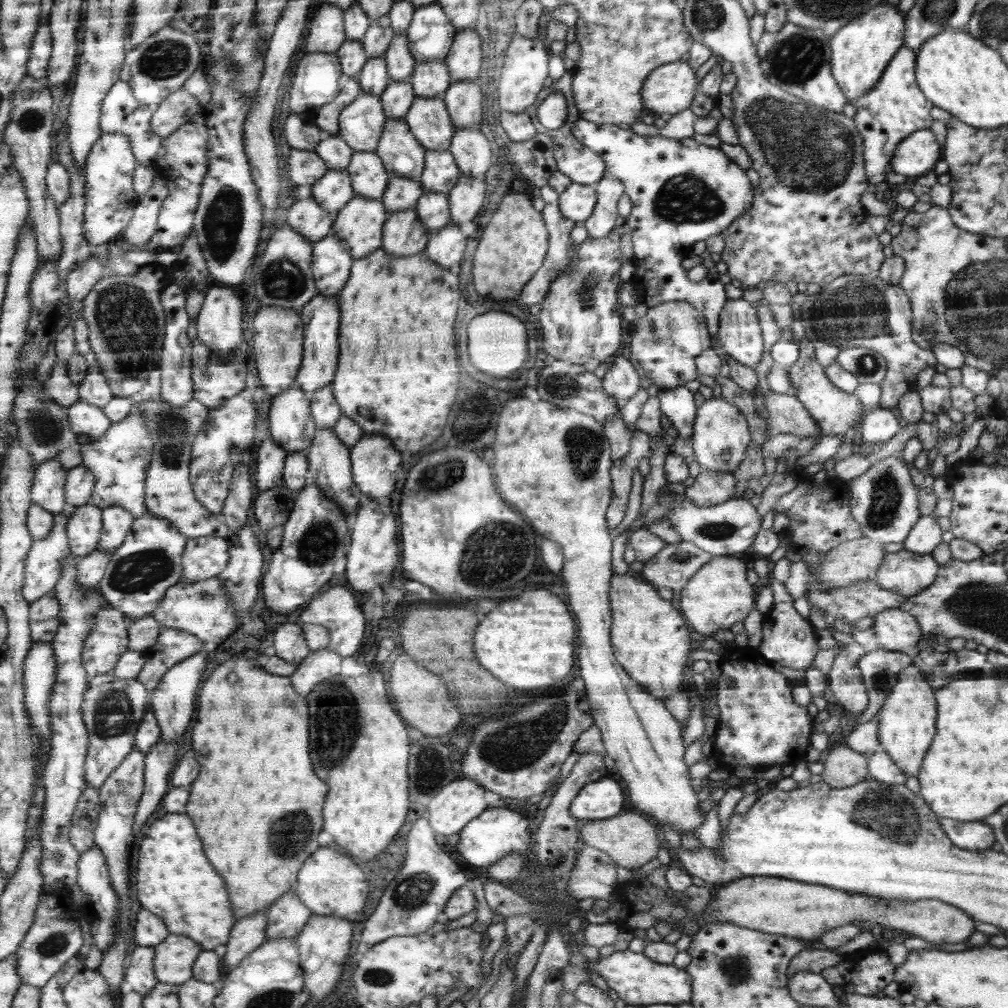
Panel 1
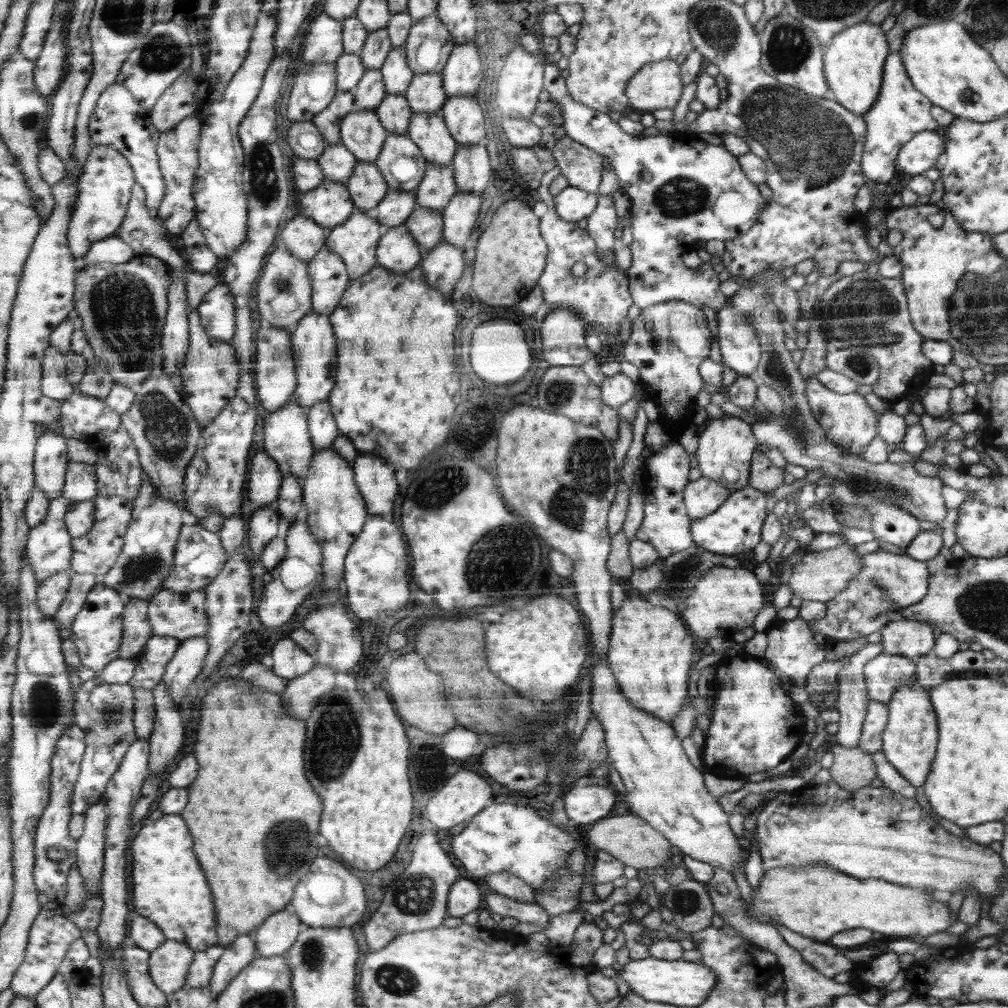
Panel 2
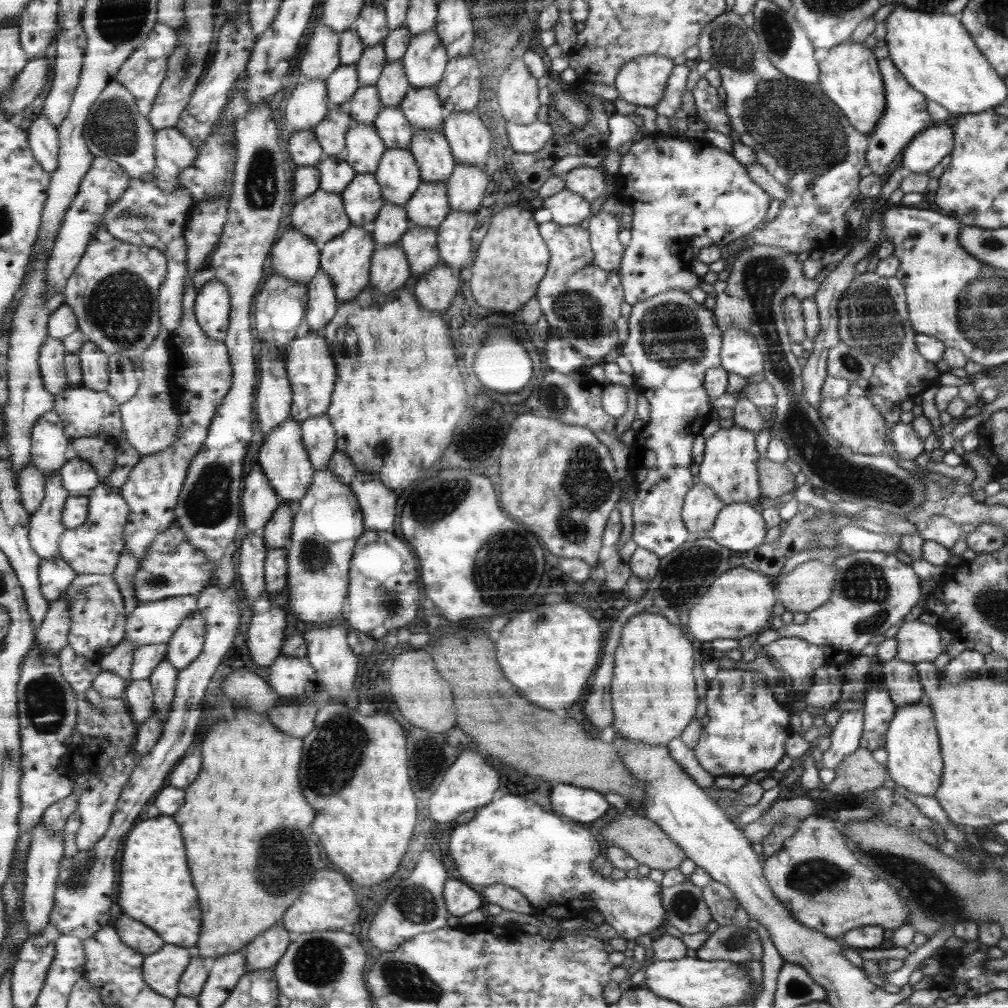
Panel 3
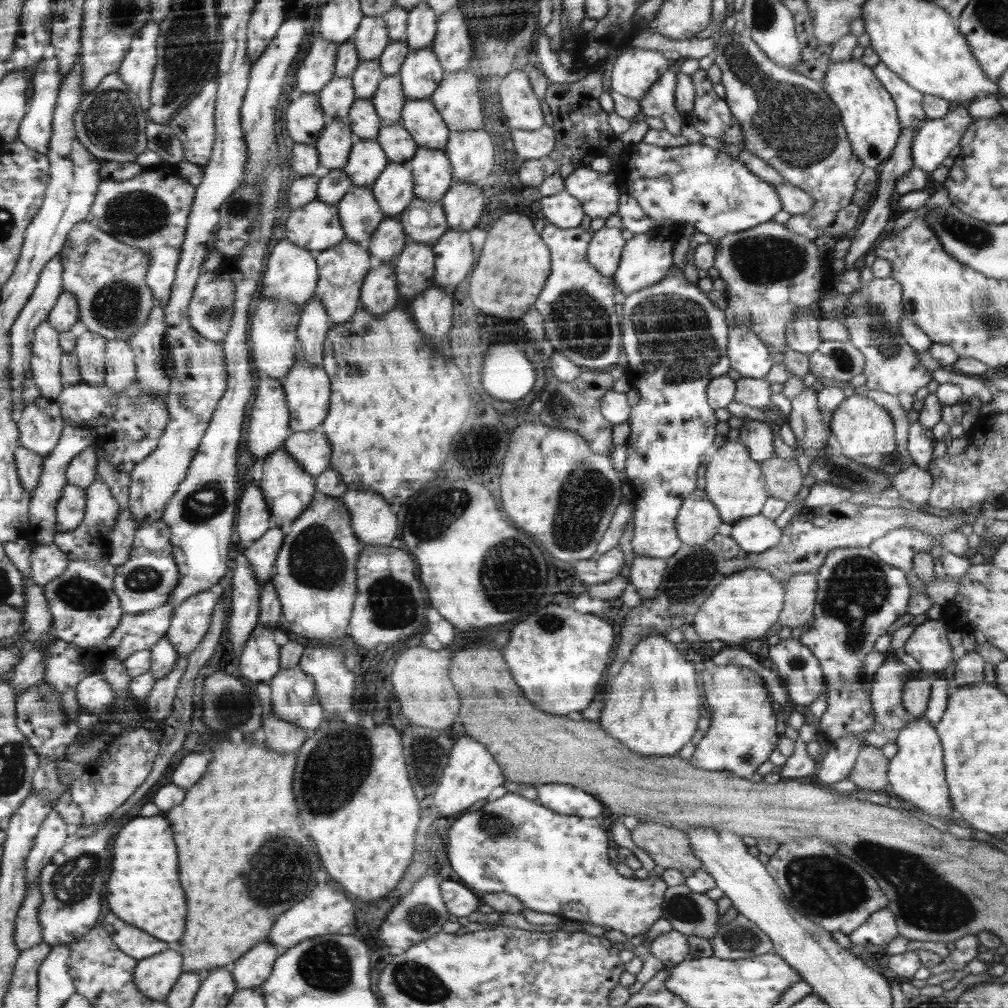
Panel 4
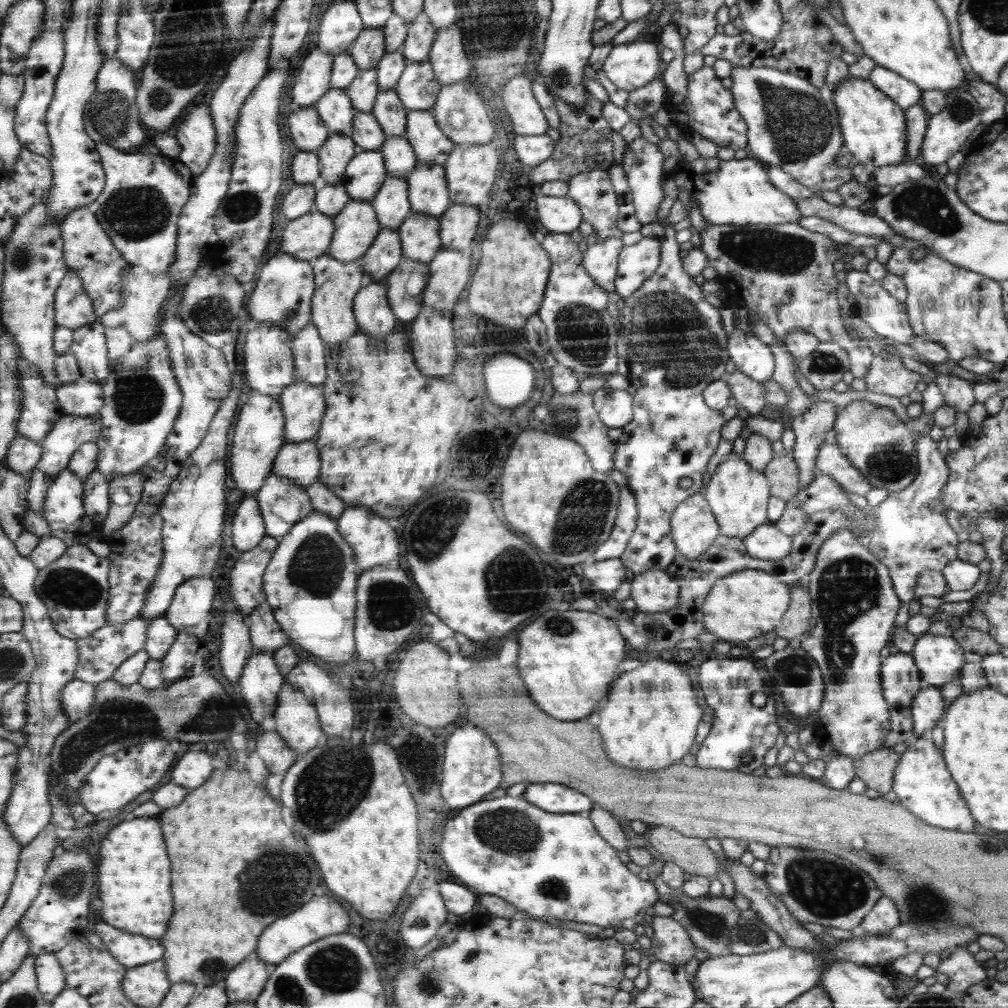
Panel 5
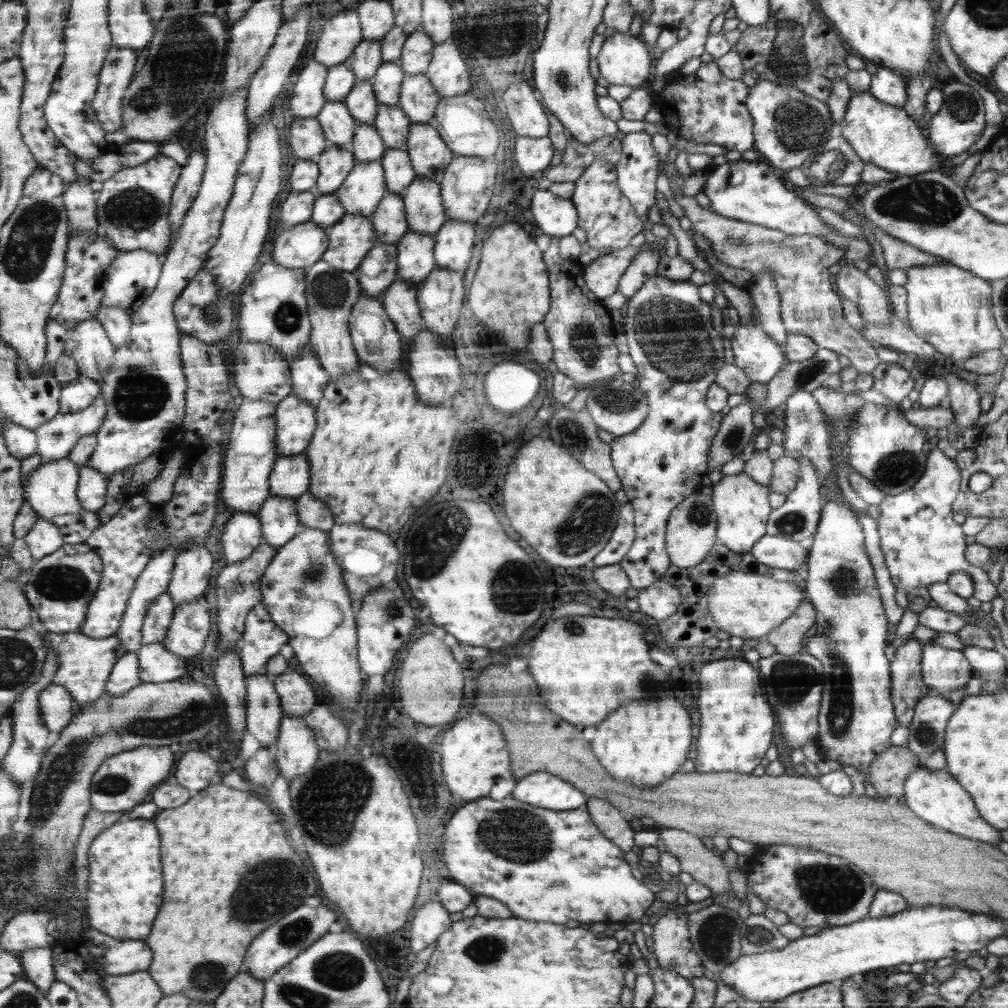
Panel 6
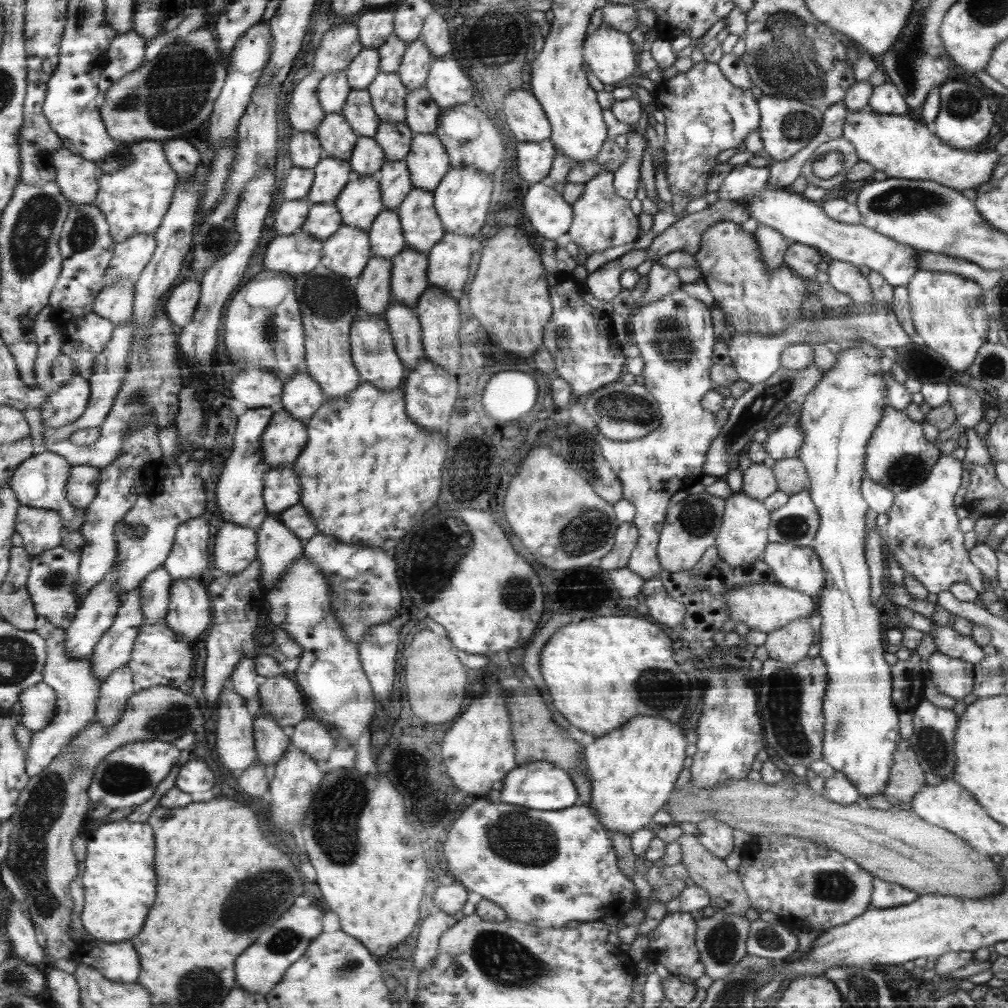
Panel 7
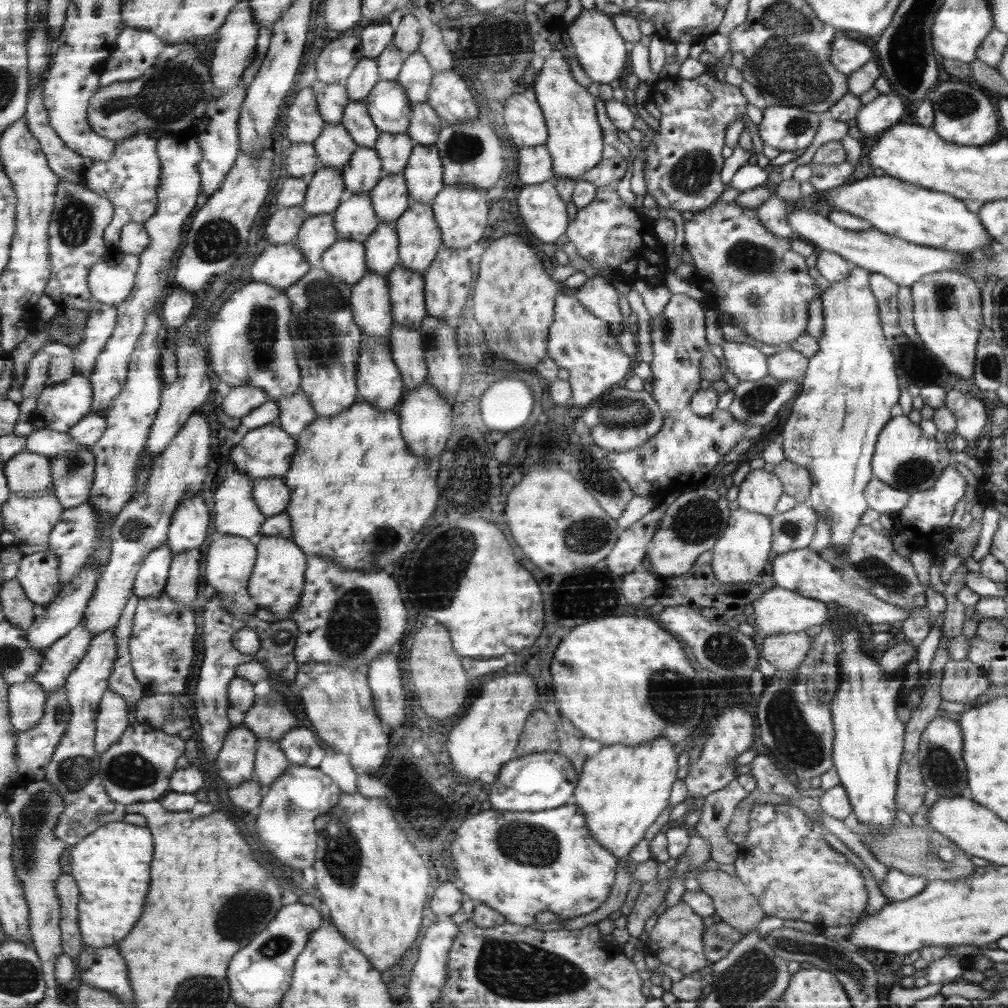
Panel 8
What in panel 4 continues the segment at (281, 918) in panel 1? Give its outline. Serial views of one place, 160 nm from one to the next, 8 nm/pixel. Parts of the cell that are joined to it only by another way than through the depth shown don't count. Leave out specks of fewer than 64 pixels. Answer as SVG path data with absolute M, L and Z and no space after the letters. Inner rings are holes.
M270 940L262 941L255 948L248 950L238 961L233 962L232 974L235 977L235 985L239 989L261 986L271 976L271 970L280 952Z

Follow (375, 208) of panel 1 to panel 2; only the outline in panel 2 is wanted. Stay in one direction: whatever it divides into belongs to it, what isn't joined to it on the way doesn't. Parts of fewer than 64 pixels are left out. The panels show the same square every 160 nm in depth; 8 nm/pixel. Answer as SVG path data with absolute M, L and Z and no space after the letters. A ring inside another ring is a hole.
M355 209L346 222L326 233L325 248L343 259L349 282L359 280L375 268L375 254L384 231L373 212Z

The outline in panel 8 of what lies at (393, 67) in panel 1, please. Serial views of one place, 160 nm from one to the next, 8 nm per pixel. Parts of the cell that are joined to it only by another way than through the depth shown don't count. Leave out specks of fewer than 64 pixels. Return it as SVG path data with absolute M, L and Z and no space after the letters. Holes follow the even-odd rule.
M380 131L374 148L382 159L382 170L386 175L392 175L406 169L415 145L406 131Z

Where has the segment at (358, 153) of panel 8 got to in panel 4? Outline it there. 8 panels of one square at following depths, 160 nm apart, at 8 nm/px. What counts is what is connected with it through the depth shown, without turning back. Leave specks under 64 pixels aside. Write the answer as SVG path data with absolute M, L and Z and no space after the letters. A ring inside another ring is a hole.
M356 96L355 104L351 106L345 121L351 126L355 139L376 139L382 127L382 119L371 98Z

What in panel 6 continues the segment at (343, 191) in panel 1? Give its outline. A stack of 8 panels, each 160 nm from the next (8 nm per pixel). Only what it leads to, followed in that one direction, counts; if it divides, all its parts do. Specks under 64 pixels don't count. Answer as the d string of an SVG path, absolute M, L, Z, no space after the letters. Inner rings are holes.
M312 220L295 225L276 238L272 259L288 268L310 268L323 259L330 235Z

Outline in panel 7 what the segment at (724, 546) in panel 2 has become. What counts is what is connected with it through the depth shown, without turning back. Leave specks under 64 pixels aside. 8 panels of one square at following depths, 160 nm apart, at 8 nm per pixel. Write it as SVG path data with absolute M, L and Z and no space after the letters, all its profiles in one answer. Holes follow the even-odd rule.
M768 544L762 560L772 569L776 582L816 598L825 588L821 558L809 546Z

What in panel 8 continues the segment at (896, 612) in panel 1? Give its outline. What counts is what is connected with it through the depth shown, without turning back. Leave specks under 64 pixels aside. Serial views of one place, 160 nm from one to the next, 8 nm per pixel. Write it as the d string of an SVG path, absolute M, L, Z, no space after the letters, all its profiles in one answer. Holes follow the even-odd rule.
M967 659L950 660L944 665L942 672L940 696L948 702L970 704L986 694L986 690L991 687L986 673L980 670L978 664L969 662Z

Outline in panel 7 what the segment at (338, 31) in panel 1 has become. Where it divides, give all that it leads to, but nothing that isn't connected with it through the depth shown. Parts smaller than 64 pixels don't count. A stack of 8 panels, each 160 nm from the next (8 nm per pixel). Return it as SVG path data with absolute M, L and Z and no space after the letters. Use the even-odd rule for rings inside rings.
M312 71L294 88L288 106L293 132L313 132L326 116L318 95L318 86L323 77L321 72Z

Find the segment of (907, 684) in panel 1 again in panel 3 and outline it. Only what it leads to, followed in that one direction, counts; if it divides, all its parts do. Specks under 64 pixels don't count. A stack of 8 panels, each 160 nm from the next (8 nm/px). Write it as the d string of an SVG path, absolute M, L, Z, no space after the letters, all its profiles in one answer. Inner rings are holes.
M922 701L897 708L886 732L887 772L897 786L916 794L934 797L942 779L942 755L932 707Z

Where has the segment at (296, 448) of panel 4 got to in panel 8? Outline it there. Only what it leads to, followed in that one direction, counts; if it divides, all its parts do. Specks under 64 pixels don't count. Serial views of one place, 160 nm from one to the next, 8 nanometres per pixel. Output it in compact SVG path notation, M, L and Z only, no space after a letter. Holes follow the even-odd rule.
M272 476L254 480L254 497L259 509L271 517L285 512L291 496L283 476Z

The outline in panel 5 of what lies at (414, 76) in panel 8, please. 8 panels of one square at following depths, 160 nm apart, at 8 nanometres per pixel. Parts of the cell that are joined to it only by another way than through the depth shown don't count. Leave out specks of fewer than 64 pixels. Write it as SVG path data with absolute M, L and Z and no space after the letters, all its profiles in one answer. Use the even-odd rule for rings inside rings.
M424 12L420 13L407 28L407 37L402 46L404 58L412 62L429 60L437 36L438 30L432 26L428 15Z

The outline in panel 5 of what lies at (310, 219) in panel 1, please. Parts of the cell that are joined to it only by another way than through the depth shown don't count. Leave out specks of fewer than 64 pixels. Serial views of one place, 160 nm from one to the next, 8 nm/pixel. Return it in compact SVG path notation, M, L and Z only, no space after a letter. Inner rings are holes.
M279 252L263 265L257 274L252 298L248 301L251 323L272 323L285 330L290 336L301 332L311 322L311 298L316 288L311 262L300 260L286 252Z

